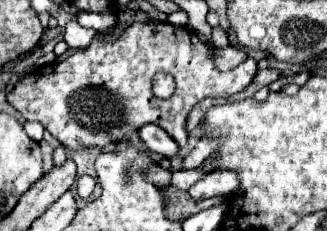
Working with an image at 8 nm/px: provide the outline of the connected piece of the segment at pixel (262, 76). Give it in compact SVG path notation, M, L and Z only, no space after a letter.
M266 68L266 70L258 70L256 78L254 78L254 88L262 88L262 86L270 86L274 80L278 80L282 74L278 68Z

